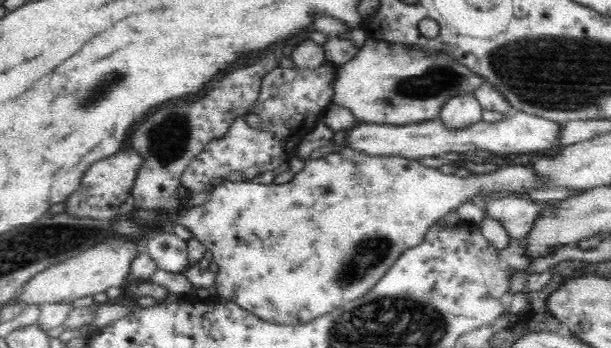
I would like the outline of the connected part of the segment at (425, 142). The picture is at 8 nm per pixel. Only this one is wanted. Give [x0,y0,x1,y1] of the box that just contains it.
[345,110,563,160]

